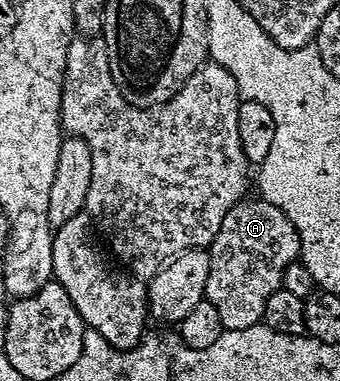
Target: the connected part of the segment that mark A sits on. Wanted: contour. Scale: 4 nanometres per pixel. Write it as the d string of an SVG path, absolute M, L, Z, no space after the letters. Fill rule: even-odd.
M261 197L243 198L241 203L232 205L224 217L224 225L220 225L220 233L209 245L210 264L208 265L208 281L206 282L205 299L216 309L220 317L223 331L232 329L248 329L259 326L263 322L265 306L269 297L282 289L282 278L285 276L286 267L292 265L300 255L302 246L300 237L288 221L288 217L276 205L272 205Z

